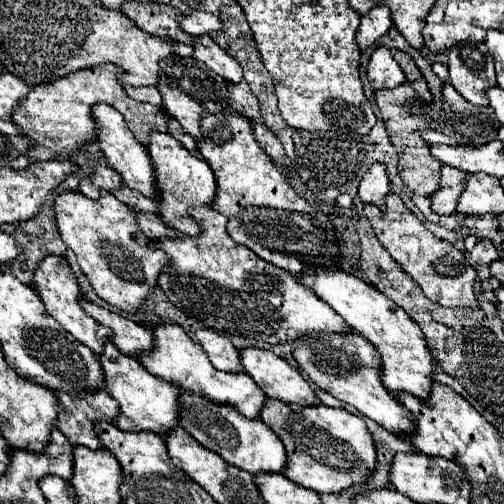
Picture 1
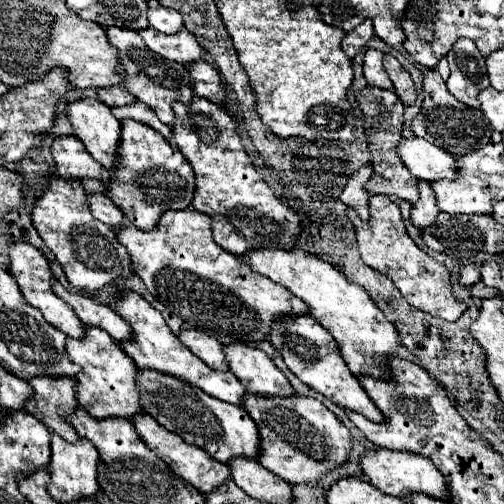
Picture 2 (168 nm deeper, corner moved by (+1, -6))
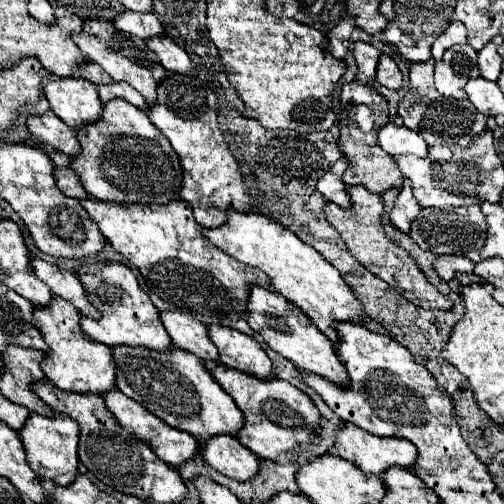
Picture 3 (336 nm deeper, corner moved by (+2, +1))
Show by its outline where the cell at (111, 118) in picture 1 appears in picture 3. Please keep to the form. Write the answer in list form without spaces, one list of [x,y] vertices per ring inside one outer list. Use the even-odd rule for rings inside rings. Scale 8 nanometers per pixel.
[[[81,77],[49,79],[43,83],[51,111],[69,127],[81,127],[95,121],[103,113],[97,87]]]

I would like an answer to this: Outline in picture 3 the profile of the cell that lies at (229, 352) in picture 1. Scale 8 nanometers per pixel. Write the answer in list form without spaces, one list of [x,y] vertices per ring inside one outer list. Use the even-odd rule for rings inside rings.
[[[161,311],[159,317],[173,345],[197,355],[199,359],[213,359],[213,361],[219,359],[217,347],[209,341],[207,327],[203,323],[199,323],[197,319],[189,315],[177,313],[177,311]]]

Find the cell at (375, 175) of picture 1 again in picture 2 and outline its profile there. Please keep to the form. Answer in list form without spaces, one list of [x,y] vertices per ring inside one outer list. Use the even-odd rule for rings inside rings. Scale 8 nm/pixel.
[[[366,166],[366,168],[354,172],[354,174],[350,176],[348,184],[344,186],[342,194],[340,194],[340,200],[342,200],[346,206],[354,208],[354,210],[360,214],[362,220],[368,220],[368,216],[370,216],[368,200],[370,200],[372,192],[366,190],[366,184],[368,184],[370,178],[372,178],[372,166]]]

